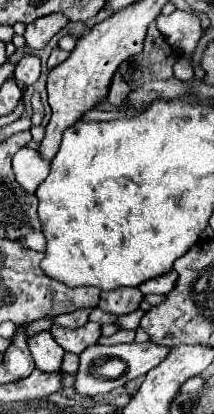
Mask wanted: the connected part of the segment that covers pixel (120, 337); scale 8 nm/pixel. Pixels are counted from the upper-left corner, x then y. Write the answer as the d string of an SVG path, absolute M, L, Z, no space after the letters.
M117 331L113 337L103 337L99 339L99 343L105 343L105 345L117 345L117 343L131 343L135 339L135 331Z

